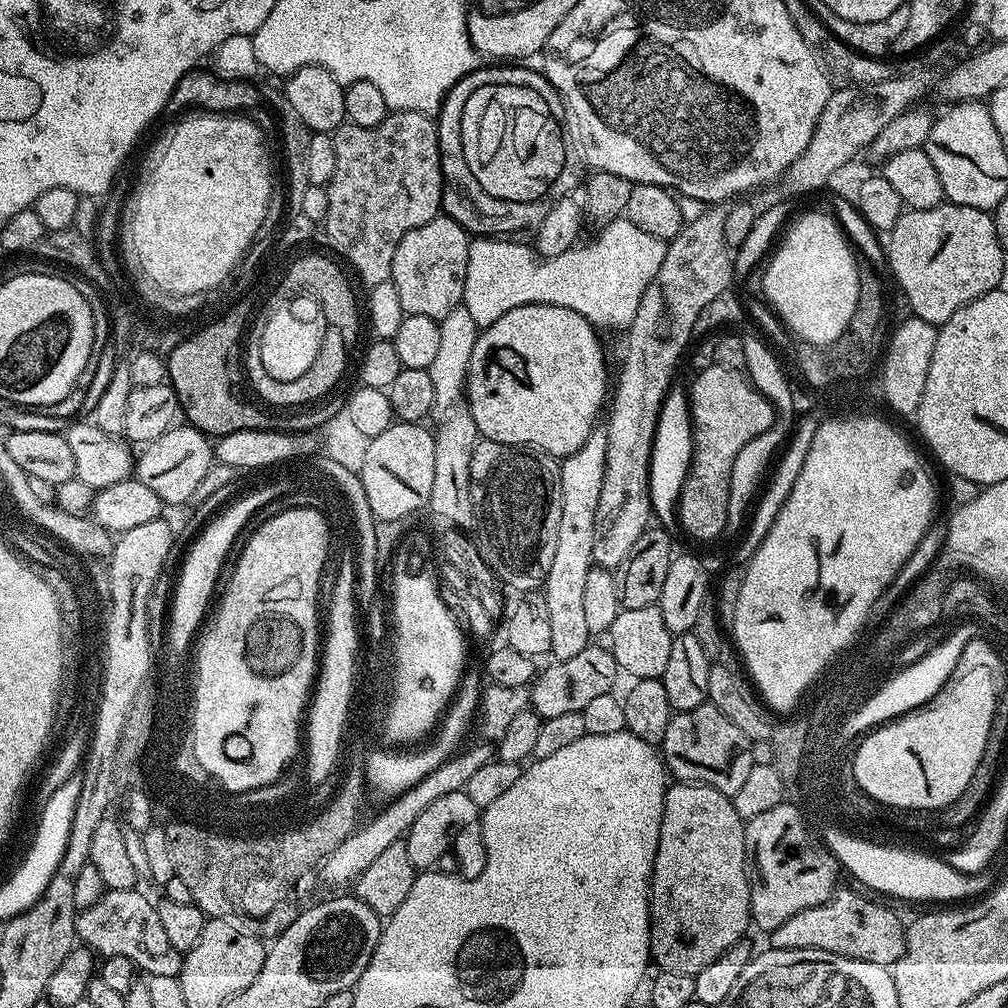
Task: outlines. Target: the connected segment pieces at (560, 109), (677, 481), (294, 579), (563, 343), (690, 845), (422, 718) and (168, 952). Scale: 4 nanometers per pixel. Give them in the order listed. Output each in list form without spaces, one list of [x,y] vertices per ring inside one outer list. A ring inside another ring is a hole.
[[[493,64],[494,66],[481,66],[476,68],[468,75],[464,75],[462,79],[449,90],[444,98],[444,102],[440,111],[436,115],[436,133],[438,134],[438,148],[440,156],[440,165],[446,165],[447,168],[460,168],[460,200],[472,200],[472,204],[496,204],[496,198],[490,196],[480,196],[480,182],[472,180],[472,184],[468,184],[468,172],[470,168],[465,164],[464,146],[460,141],[460,119],[462,119],[463,108],[466,101],[476,90],[484,88],[484,86],[494,84],[513,84],[514,86],[522,86],[534,90],[539,95],[543,95],[548,99],[549,108],[552,108],[554,118],[563,121],[567,117],[567,108],[564,99],[558,94],[557,88],[545,78],[539,69],[526,68],[523,64]]]
[[[674,384],[669,388],[660,408],[659,422],[655,430],[654,446],[651,448],[651,466],[648,475],[651,506],[655,519],[665,531],[677,529],[676,511],[679,507],[681,488],[692,460],[692,417],[687,389]]]
[[[288,508],[277,515],[269,515],[265,524],[256,528],[256,533],[244,544],[232,573],[228,576],[228,585],[224,593],[219,593],[214,604],[216,621],[203,629],[198,643],[194,648],[194,657],[197,662],[198,698],[193,718],[192,741],[194,754],[208,771],[216,784],[222,789],[231,786],[264,787],[270,782],[277,782],[290,765],[292,759],[302,748],[302,721],[306,716],[306,709],[310,704],[310,697],[314,692],[314,685],[318,680],[318,653],[322,648],[322,616],[316,609],[316,599],[320,596],[320,575],[324,572],[324,563],[330,556],[330,549],[324,544],[324,524],[317,518],[315,511],[307,508]]]
[[[549,304],[518,306],[514,310],[502,314],[502,318],[498,318],[498,322],[483,329],[480,337],[474,342],[474,354],[470,354],[470,366],[466,373],[466,411],[474,418],[477,433],[485,440],[503,444],[519,444],[548,452],[557,458],[574,454],[574,450],[578,450],[582,446],[582,442],[586,442],[588,435],[597,427],[596,415],[599,414],[603,404],[605,407],[606,397],[610,392],[608,364],[604,361],[604,348],[600,345],[600,340],[596,335],[598,335],[597,329],[582,314],[578,314],[574,310],[566,310],[562,306],[550,306]]]
[[[676,782],[669,787],[664,795],[664,809],[662,810],[662,830],[658,838],[658,854],[654,858],[654,870],[652,871],[652,890],[650,893],[650,911],[652,914],[652,954],[651,959],[655,967],[662,972],[674,974],[690,974],[696,976],[698,970],[710,966],[718,954],[730,950],[734,942],[745,939],[747,928],[750,928],[752,911],[750,910],[750,894],[752,885],[748,882],[748,865],[744,859],[744,825],[738,813],[734,810],[731,799],[723,796],[718,790],[708,787],[707,784],[689,784]]]
[[[409,531],[395,549],[390,568],[391,626],[398,628],[393,646],[398,658],[398,683],[390,692],[392,705],[384,720],[384,732],[392,739],[389,741],[393,745],[415,746],[431,736],[440,723],[440,717],[444,715],[464,677],[470,657],[464,632],[456,621],[457,613],[442,595],[438,568],[434,563],[434,544],[428,541],[427,534]]]
[[[136,888],[108,890],[94,906],[79,909],[76,917],[79,943],[92,949],[97,957],[121,956],[130,958],[141,973],[154,977],[179,977],[183,953],[172,944],[163,929],[156,904]]]

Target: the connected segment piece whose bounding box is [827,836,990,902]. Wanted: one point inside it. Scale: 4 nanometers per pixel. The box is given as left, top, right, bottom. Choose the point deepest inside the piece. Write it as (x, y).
(912, 877)

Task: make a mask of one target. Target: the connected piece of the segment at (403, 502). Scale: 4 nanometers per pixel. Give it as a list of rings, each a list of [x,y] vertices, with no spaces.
[[[394,422],[382,434],[371,437],[359,471],[370,510],[376,520],[403,521],[403,516],[425,507],[434,486],[435,435],[424,429],[423,423],[406,424]]]

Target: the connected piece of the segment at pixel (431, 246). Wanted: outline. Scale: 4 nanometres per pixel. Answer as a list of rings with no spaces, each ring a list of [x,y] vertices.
[[[443,214],[401,238],[398,250],[394,250],[391,282],[398,290],[405,316],[426,314],[426,318],[440,321],[450,310],[461,307],[469,243],[469,233],[462,225]]]

